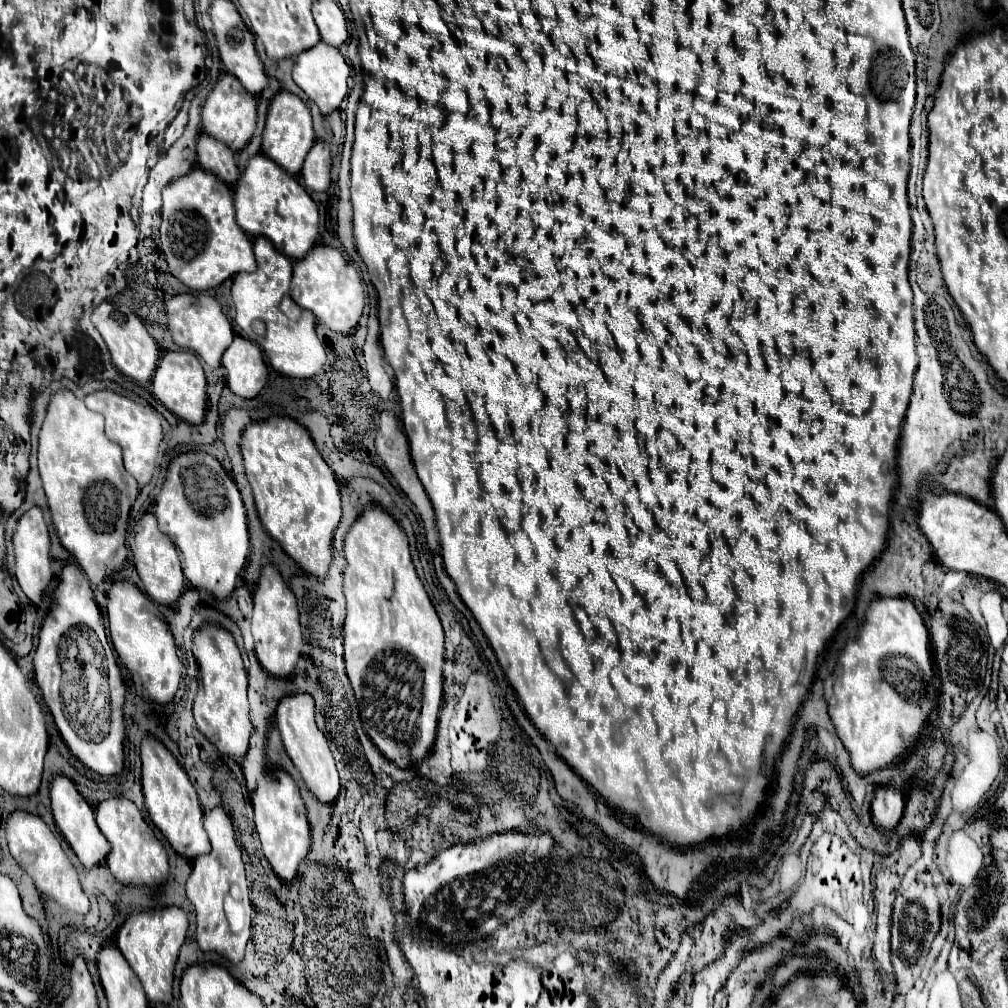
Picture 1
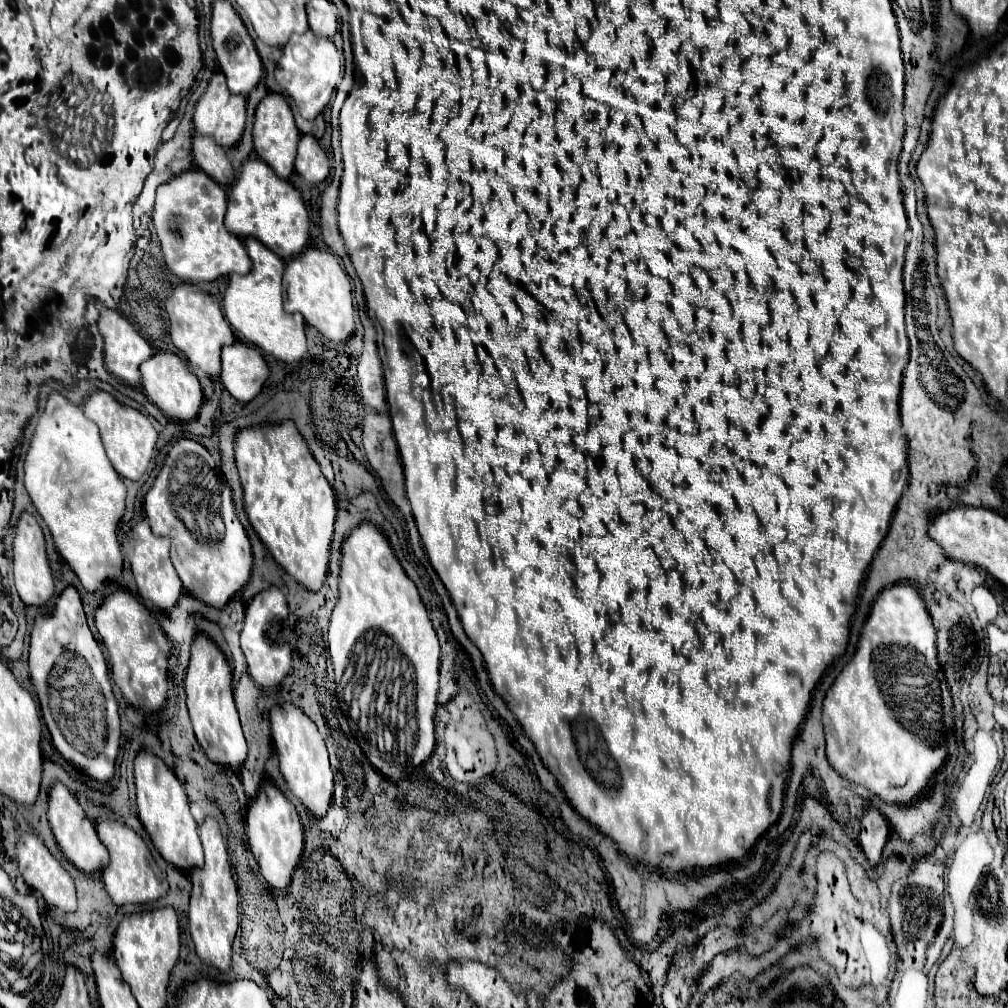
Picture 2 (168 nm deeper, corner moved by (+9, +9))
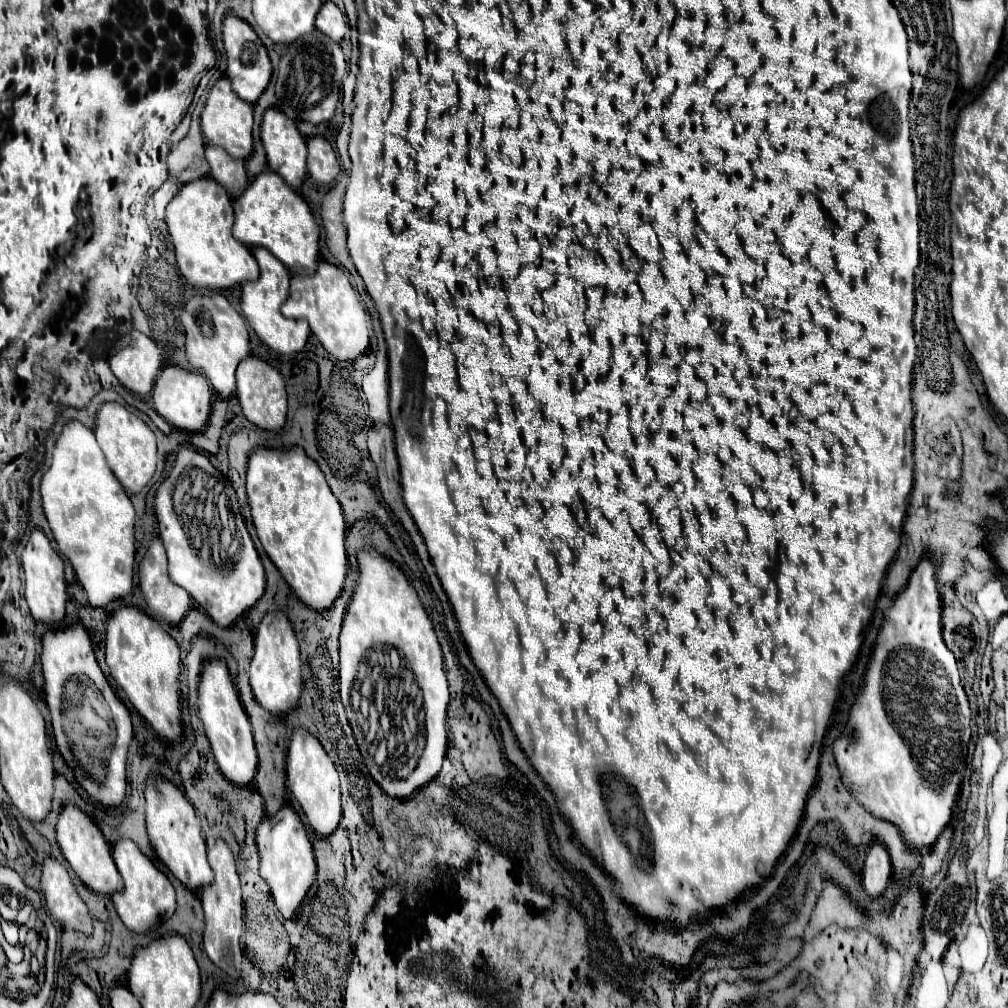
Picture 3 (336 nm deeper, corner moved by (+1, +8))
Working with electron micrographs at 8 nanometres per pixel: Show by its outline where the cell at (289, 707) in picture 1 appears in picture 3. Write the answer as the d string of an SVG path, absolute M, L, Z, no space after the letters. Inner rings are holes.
M303 728L295 730L289 750L287 750L287 786L293 794L293 798L299 802L303 814L307 816L309 826L313 832L321 838L327 838L333 834L333 830L339 826L341 820L341 792L339 792L339 774L323 750L321 742L305 732Z

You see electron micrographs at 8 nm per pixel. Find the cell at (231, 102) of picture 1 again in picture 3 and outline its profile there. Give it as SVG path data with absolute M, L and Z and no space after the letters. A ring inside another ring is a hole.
M219 78L215 86L209 92L207 104L201 112L201 130L205 134L207 144L225 148L233 158L247 160L253 152L253 138L251 138L251 126L253 126L253 106L237 98L237 94L231 90L229 78Z

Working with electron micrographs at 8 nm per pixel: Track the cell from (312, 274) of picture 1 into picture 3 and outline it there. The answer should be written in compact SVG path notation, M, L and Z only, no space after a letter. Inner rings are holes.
M319 262L319 268L313 276L291 278L289 298L281 306L281 312L289 318L307 318L311 332L337 360L353 362L355 358L365 354L369 346L365 304L359 302L359 296L353 290L347 274L329 262Z

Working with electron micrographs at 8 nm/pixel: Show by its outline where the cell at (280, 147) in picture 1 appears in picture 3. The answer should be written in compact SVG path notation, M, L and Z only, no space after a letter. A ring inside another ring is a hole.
M269 108L263 116L261 140L267 152L269 168L281 174L281 178L285 178L285 182L297 190L307 174L307 142L299 134L295 122L289 120L283 112Z

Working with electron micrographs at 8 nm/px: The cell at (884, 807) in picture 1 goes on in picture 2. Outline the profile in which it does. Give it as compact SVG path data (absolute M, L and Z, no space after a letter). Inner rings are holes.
M869 807L863 813L861 819L861 835L859 835L859 843L863 847L863 851L867 853L871 865L877 865L881 859L881 851L883 845L889 839L889 825L883 819L883 813L877 807Z

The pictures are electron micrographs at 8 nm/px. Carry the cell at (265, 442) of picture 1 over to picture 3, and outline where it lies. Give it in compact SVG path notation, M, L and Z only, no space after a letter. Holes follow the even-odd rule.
M257 448L247 464L247 496L249 496L257 536L267 556L273 560L273 564L285 578L285 582L291 586L297 598L311 610L317 612L329 610L329 606L333 606L333 602L341 594L349 572L347 552L345 552L347 524L341 504L329 490L317 464L311 458L307 458L307 454L301 452L299 448L289 448L289 450Z

